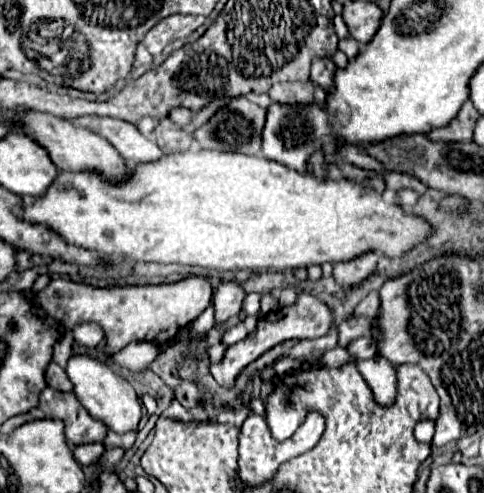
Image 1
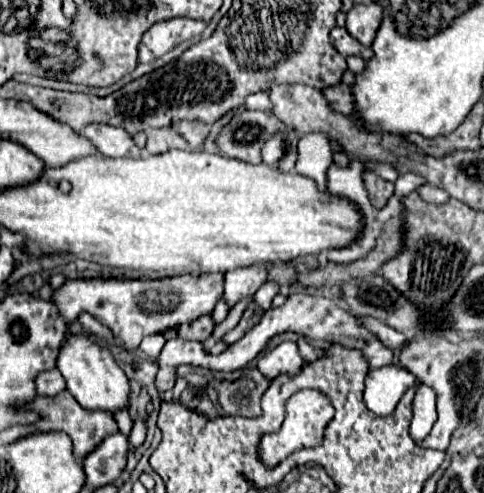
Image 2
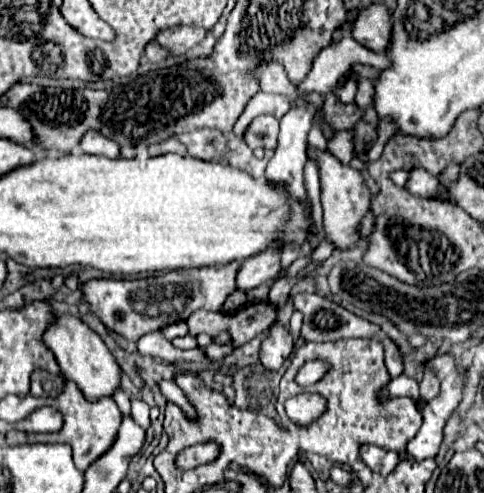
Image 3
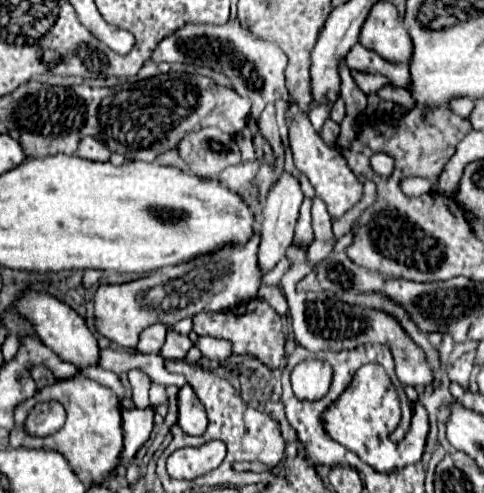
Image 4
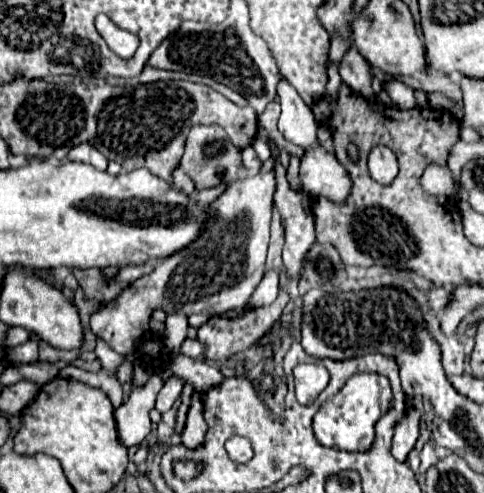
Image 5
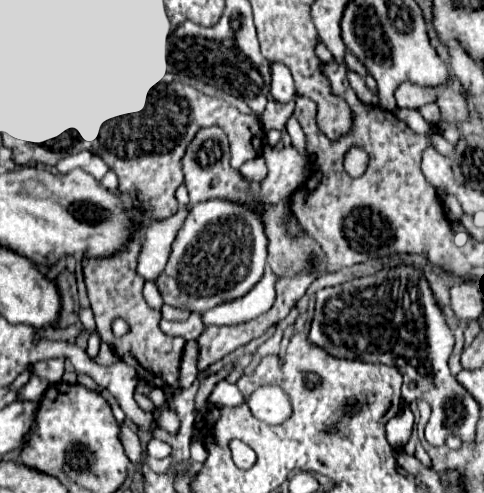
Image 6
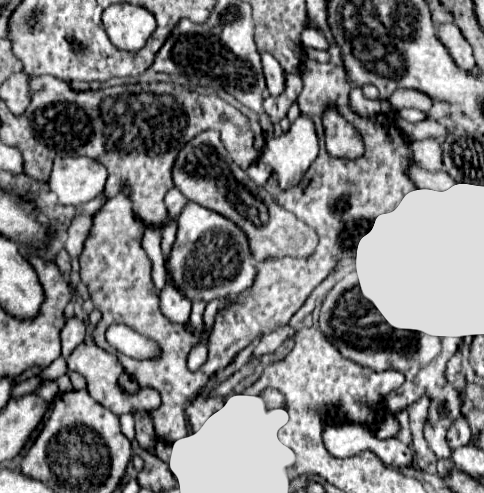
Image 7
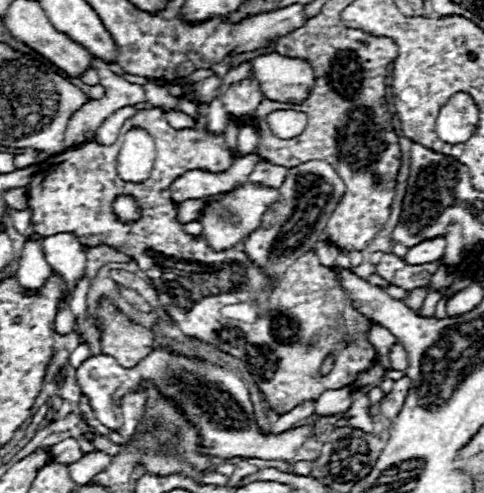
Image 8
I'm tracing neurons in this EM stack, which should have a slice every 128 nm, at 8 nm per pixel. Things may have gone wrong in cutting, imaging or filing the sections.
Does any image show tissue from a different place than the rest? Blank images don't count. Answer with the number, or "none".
none

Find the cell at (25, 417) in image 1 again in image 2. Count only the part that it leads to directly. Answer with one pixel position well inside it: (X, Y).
(57, 413)

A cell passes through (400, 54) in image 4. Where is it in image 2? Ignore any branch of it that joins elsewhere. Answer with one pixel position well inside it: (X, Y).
(363, 22)

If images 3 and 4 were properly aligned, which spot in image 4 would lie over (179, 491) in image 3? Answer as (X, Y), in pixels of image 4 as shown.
(179, 491)

